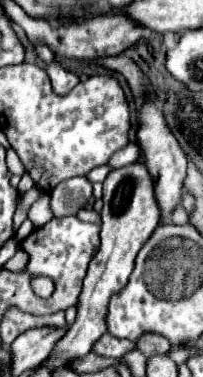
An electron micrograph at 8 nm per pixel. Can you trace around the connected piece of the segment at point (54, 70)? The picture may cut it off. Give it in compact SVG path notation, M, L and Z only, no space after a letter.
M46 45L36 47L36 53L40 55L40 59L46 63L46 73L52 81L52 89L58 91L58 95L66 95L70 89L74 89L74 85L80 81L74 73L66 71L62 65L58 65L54 61L54 53L50 53L50 49Z

